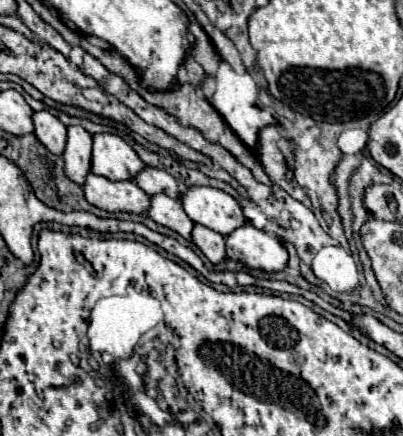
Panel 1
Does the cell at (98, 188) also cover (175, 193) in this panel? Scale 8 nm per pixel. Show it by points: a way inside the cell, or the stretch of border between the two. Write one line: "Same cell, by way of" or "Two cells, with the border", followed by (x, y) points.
Two cells, with the border (134, 180), (134, 182), (137, 183), (137, 185), (143, 191), (145, 191), (147, 195), (150, 195), (150, 197)

